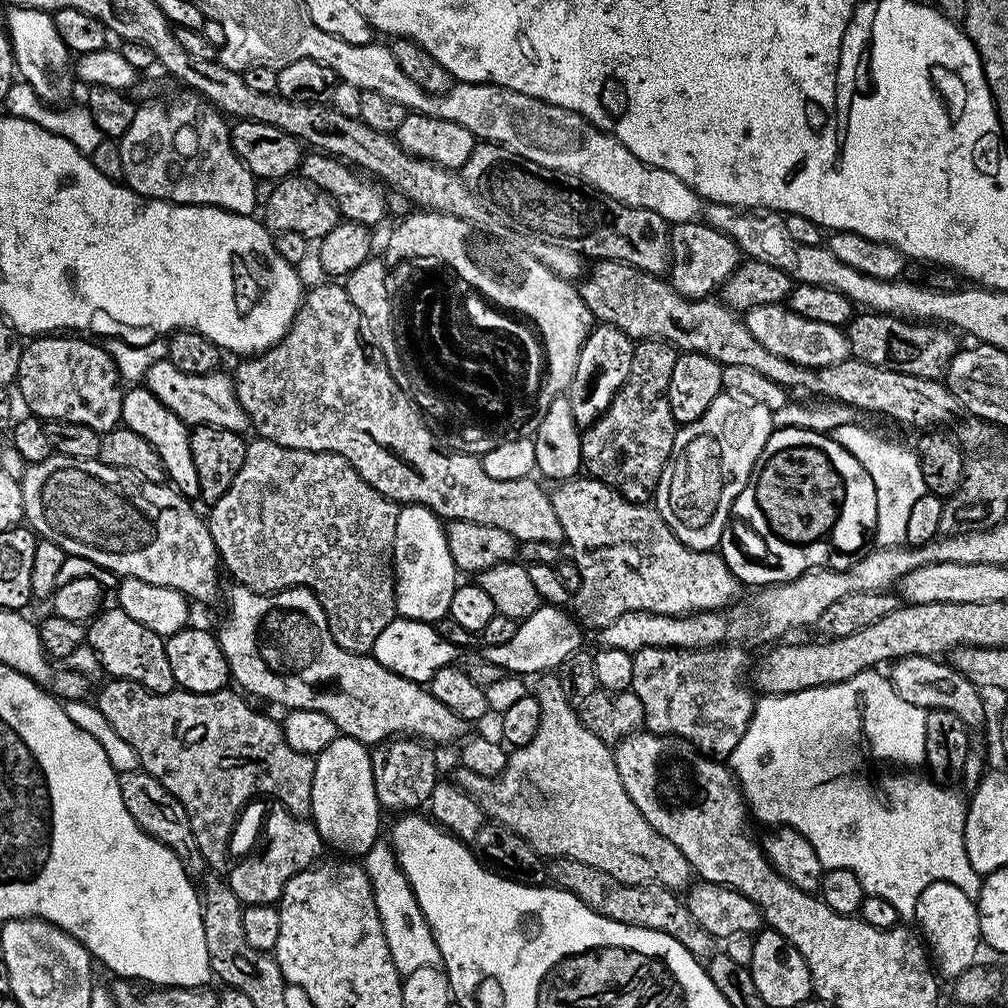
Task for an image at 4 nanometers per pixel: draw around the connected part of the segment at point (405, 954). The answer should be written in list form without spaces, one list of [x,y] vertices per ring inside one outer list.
[[[378,842],[363,855],[362,863],[370,878],[374,890],[374,902],[386,934],[386,946],[390,946],[390,958],[401,974],[407,974],[422,967],[434,967],[440,964],[440,951],[434,942],[434,934],[414,898],[414,890],[400,869],[396,854],[387,843]]]

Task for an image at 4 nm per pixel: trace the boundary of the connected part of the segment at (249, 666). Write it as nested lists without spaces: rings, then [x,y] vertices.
[[[236,584],[233,589],[228,617],[218,628],[218,639],[222,654],[226,654],[231,679],[235,683],[237,680],[249,697],[261,696],[272,704],[281,704],[284,710],[301,708],[326,714],[326,718],[334,722],[339,735],[349,736],[367,746],[378,745],[393,736],[419,738],[439,746],[451,740],[459,741],[465,735],[465,720],[454,714],[454,710],[442,706],[427,687],[392,673],[371,655],[342,650],[330,634],[324,607],[310,589],[287,588],[281,592],[266,593],[255,592],[241,584]]]

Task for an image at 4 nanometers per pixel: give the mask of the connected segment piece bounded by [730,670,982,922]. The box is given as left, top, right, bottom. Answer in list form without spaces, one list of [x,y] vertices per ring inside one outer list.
[[[859,672],[846,682],[823,684],[785,696],[761,695],[742,742],[734,746],[730,771],[755,819],[757,816],[764,824],[780,824],[776,826],[804,836],[825,869],[845,868],[858,874],[867,895],[886,898],[898,910],[901,921],[908,922],[926,886],[945,880],[975,898],[982,877],[966,858],[966,804],[960,801],[961,793],[951,792],[951,787],[941,786],[926,775],[925,709],[898,698],[891,679],[878,673]]]

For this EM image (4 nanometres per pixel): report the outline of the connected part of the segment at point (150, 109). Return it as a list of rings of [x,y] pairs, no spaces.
[[[200,98],[156,99],[149,99],[137,107],[134,123],[118,141],[123,183],[139,196],[150,200],[165,200],[171,204],[205,204],[208,208],[222,208],[239,216],[252,216],[258,208],[257,177],[241,162],[238,154],[234,154],[229,121],[212,104]]]

